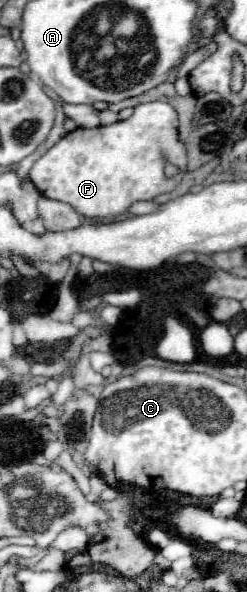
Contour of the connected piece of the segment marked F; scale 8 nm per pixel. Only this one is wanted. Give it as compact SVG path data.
M152 101L138 105L126 121L66 133L32 165L28 175L44 197L72 205L88 219L112 219L136 201L172 191L184 173L186 149L178 139L176 111L166 101Z

